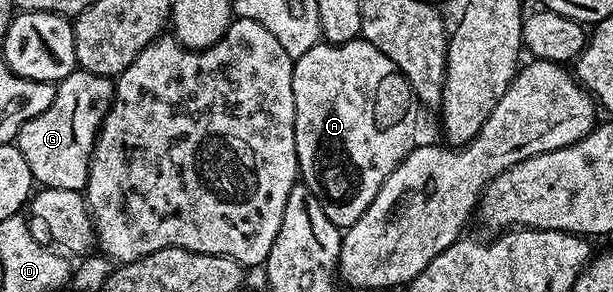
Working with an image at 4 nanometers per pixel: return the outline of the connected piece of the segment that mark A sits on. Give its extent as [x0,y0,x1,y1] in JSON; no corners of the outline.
[292,38,419,229]

